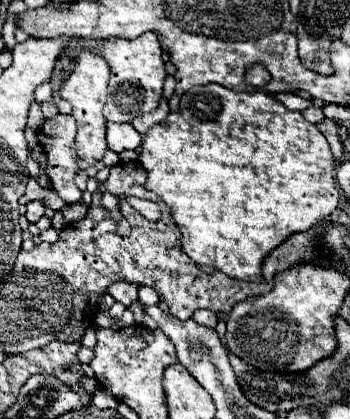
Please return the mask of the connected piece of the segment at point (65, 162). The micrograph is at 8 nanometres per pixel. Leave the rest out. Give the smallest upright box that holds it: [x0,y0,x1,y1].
[38,114,82,202]

